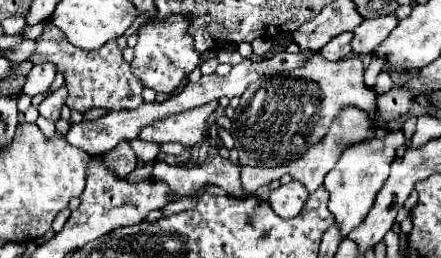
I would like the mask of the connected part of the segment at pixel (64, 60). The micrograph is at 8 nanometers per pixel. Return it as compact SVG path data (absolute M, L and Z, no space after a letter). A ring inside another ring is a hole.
M53 24L45 28L41 34L41 40L37 42L37 50L29 58L33 64L41 62L53 62L59 72L65 74L65 84L69 88L67 106L85 112L89 108L107 108L107 110L123 110L123 108L137 108L143 98L143 84L131 74L129 64L123 60L121 50L117 48L117 42L105 42L99 50L79 50L77 46L71 46L67 38L63 38L63 32L59 32Z

